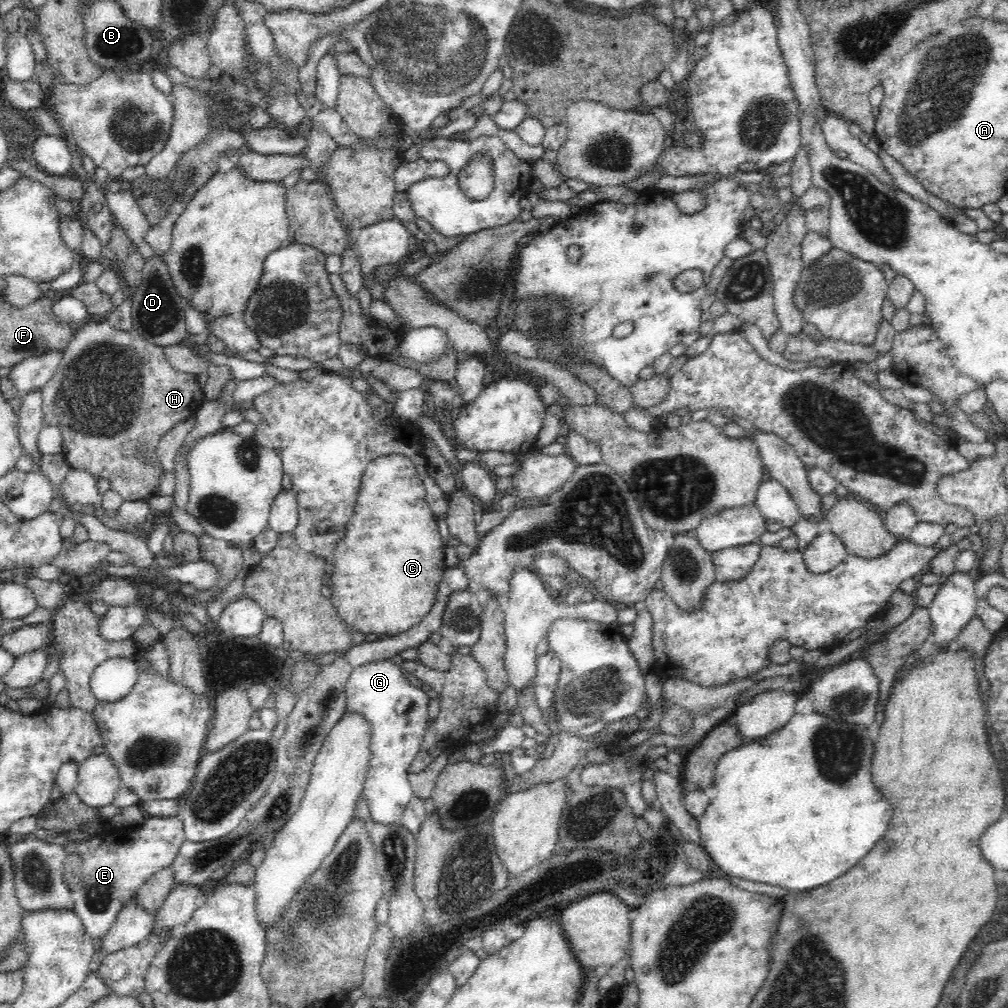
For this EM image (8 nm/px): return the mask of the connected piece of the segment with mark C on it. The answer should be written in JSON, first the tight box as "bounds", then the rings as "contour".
{"bounds":[331,454,447,639],"contour":[[[400,454],[380,456],[367,464],[357,496],[357,506],[347,524],[345,535],[340,539],[331,559],[334,565],[334,570],[331,574],[332,592],[334,592],[332,594],[332,607],[335,609],[339,619],[346,622],[346,625],[354,628],[355,631],[364,633],[364,635],[376,634],[382,636],[386,634],[388,638],[393,639],[394,636],[401,635],[404,632],[410,631],[410,628],[416,627],[431,612],[437,598],[440,581],[444,578],[443,574],[447,569],[446,563],[444,563],[446,544],[442,541],[442,536],[438,531],[438,520],[435,519],[434,511],[430,509],[430,505],[425,498],[426,489],[422,479],[417,473],[415,464],[407,456]]]}

